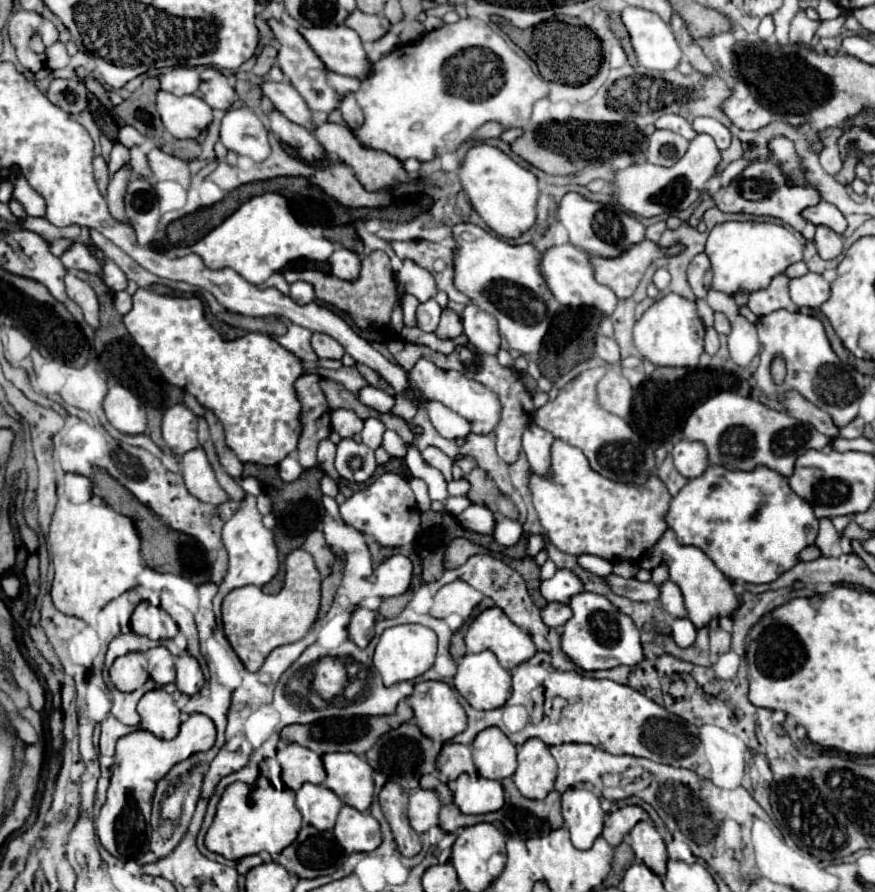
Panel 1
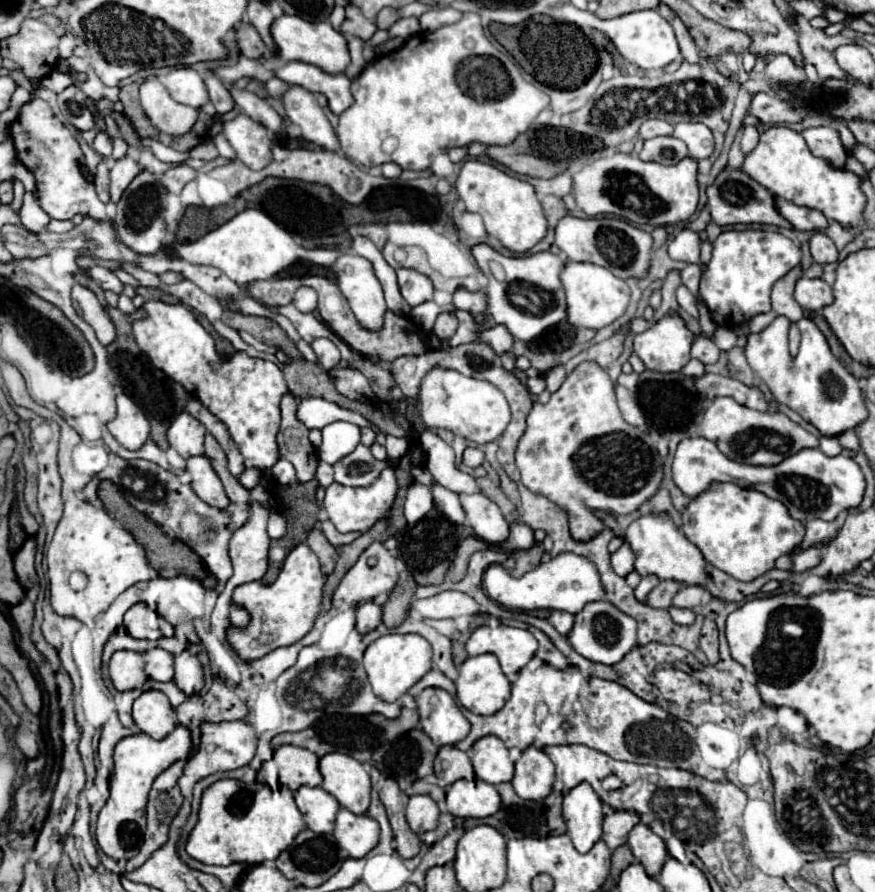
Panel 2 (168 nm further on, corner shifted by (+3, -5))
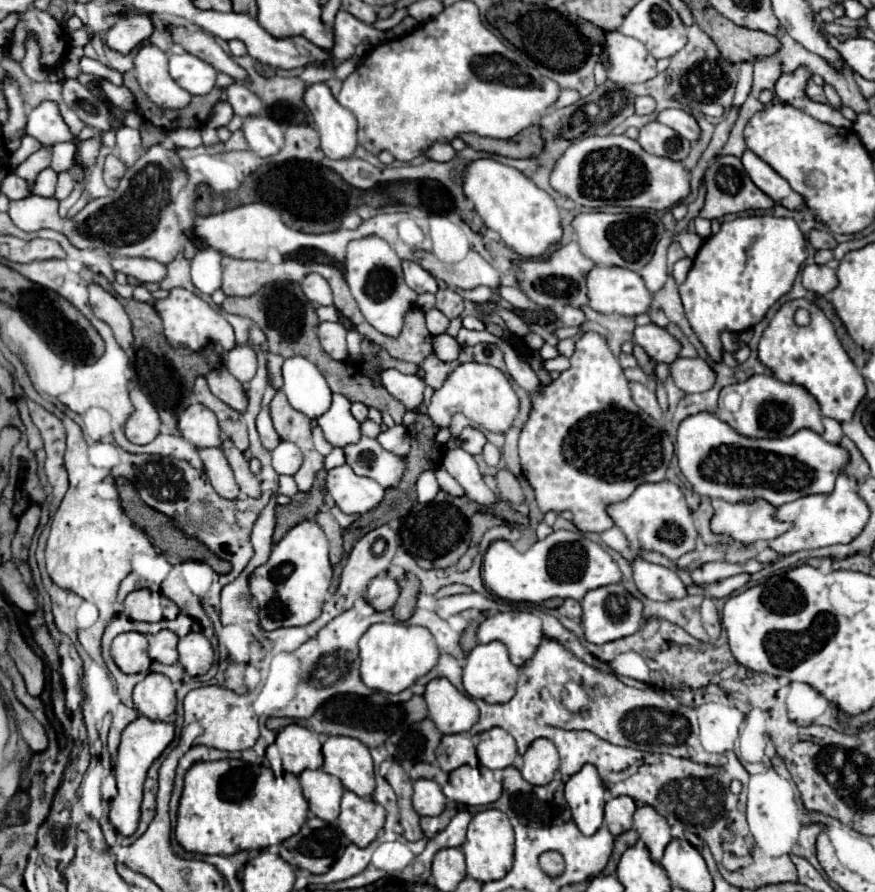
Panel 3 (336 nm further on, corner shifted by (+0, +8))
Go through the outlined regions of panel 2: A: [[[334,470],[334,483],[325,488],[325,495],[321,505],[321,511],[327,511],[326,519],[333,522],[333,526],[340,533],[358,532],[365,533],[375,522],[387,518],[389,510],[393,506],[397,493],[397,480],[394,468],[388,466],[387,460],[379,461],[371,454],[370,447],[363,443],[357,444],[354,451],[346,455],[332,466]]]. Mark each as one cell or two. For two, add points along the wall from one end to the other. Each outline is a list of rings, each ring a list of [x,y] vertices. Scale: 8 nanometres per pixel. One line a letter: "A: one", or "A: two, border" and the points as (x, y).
A: two, border (388, 466), (369, 486), (349, 486), (340, 482), (334, 482)

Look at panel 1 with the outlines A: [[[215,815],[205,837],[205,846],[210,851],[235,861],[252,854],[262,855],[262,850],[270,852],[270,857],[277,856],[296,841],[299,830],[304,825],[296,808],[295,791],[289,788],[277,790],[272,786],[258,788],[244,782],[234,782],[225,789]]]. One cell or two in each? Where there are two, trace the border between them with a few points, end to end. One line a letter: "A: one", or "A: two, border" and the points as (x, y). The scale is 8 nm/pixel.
A: one

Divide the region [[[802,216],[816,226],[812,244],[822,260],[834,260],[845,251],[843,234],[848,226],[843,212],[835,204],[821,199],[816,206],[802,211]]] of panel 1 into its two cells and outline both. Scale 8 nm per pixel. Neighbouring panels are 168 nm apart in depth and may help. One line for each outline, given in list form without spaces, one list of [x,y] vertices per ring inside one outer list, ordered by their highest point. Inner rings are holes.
[[[823,199],[816,206],[811,206],[803,210],[802,216],[815,226],[828,226],[836,234],[843,235],[848,226],[843,212],[835,204],[828,203]]]
[[[816,226],[812,244],[816,244],[814,252],[822,260],[834,260],[834,258],[842,255],[843,251],[845,251],[843,235],[836,234],[828,226]]]

